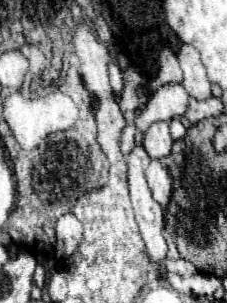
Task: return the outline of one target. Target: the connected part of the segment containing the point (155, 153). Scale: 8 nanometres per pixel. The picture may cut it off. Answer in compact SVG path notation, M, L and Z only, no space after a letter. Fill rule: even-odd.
M158 121L154 125L148 127L148 131L144 133L142 145L146 149L146 153L152 159L162 159L166 155L170 155L170 147L172 147L172 137L170 137L170 129L166 121Z

